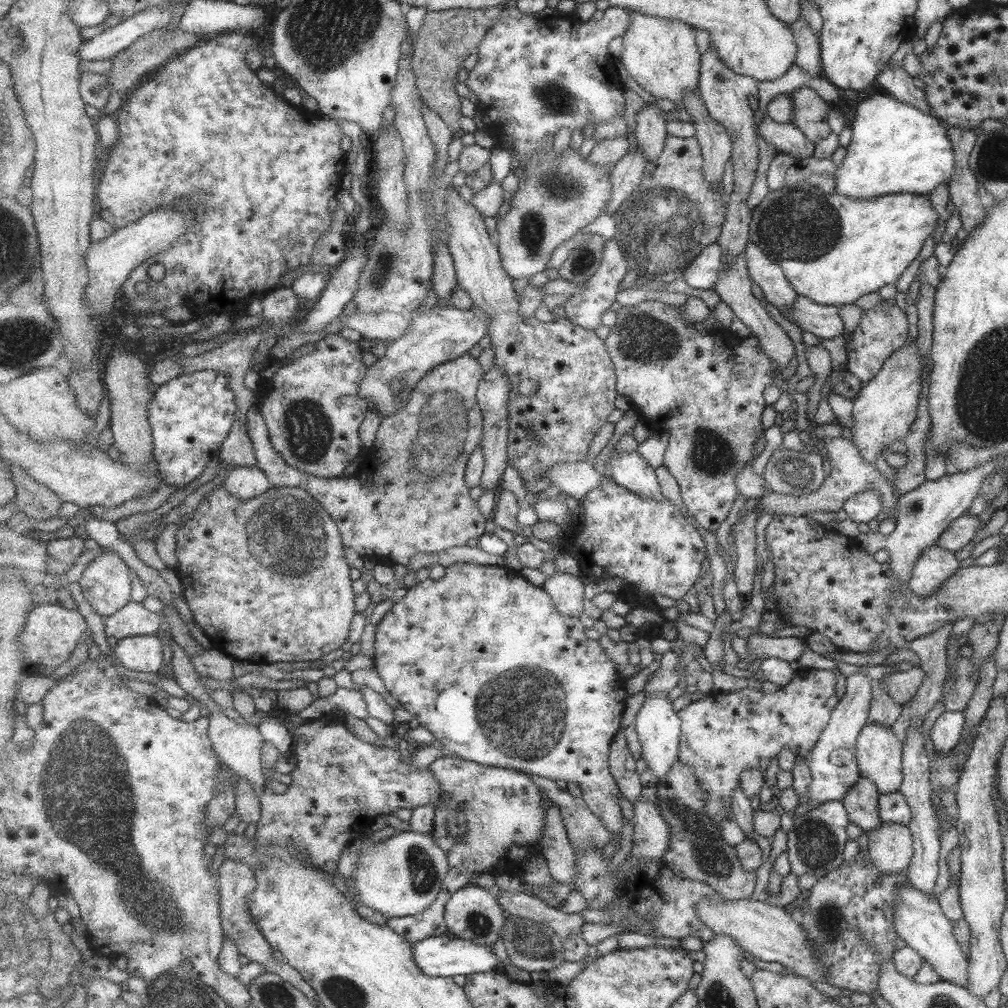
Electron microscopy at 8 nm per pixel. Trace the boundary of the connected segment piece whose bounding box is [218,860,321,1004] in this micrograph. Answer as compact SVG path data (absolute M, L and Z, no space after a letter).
M226 860L222 863L218 872L220 874L221 916L222 926L225 930L225 940L233 942L233 945L237 945L239 953L247 957L250 961L265 964L267 973L277 974L277 976L283 978L285 981L289 981L299 990L302 990L311 1002L312 1000L317 1000L321 1004L318 1000L318 993L303 979L299 971L289 965L285 960L278 962L273 959L273 948L269 941L265 939L263 933L261 933L261 929L257 927L257 921L253 919L253 914L249 911L249 894L253 894L255 888L257 888L253 867L248 864L235 863L233 860Z

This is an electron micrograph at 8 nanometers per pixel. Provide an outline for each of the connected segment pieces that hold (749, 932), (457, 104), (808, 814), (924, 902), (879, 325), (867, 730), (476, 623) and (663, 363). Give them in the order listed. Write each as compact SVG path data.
M755 900L729 901L715 904L713 901L701 901L697 905L697 914L717 936L731 936L744 951L751 953L757 960L776 962L793 974L808 981L821 981L825 968L811 956L811 945L805 942L805 929L801 928L795 915L786 913L783 908L755 902Z
M494 7L480 10L459 8L440 12L428 11L424 17L413 48L412 66L417 78L416 84L424 102L451 127L453 132L461 130L461 96L457 92L459 70L471 54L480 52L480 44L495 21L501 19L503 9Z
M827 801L820 803L816 809L805 807L801 822L800 826L793 826L786 832L784 854L788 856L790 872L798 877L802 874L812 874L817 878L823 877L841 865L843 861L842 852L847 841L845 826L850 823L844 806L840 801Z
M908 882L901 885L897 892L897 902L893 906L893 929L905 945L931 966L939 980L966 988L968 959L965 959L965 954L957 945L952 935L952 925L940 910L936 897L915 890Z
M875 307L866 310L861 316L859 324L855 327L851 339L846 343L846 370L857 380L870 381L884 366L884 362L892 356L907 338L907 315L899 307Z
M866 722L856 738L856 763L860 776L873 782L878 793L898 790L901 779L902 742L888 726Z
M458 563L447 567L445 569L445 574L437 580L427 578L424 581L416 584L407 590L406 595L398 602L394 603L390 611L388 611L381 622L377 627L377 644L375 644L375 669L380 674L380 677L383 678L385 684L387 685L388 692L393 699L396 699L399 703L399 706L407 710L412 717L416 718L420 726L426 728L431 732L437 740L439 740L446 751L450 754L455 754L457 757L461 757L465 760L473 760L473 762L489 765L491 767L499 768L509 768L515 769L523 772L529 772L530 774L541 776L543 778L548 778L551 780L564 780L567 782L576 782L581 788L580 796L584 799L584 803L603 821L605 826L614 834L614 840L618 842L620 837L621 826L623 826L623 816L621 815L621 806L619 806L619 793L620 786L616 781L616 777L613 776L613 773L610 768L610 750L613 744L616 734L623 730L621 727L621 720L623 720L623 712L625 712L625 704L627 702L627 690L625 690L625 678L619 672L613 658L607 654L605 647L599 642L599 640L592 640L587 636L587 628L581 624L581 620L578 617L573 615L564 615L553 602L552 596L544 589L543 586L537 587L531 582L528 582L519 571L509 569L505 567L495 567L495 566L478 566L477 564L467 564L467 563Z
M650 300L640 302L638 305L623 307L616 311L616 323L610 329L609 335L606 338L606 345L613 364L616 366L618 378L617 388L620 394L630 398L630 403L639 408L644 415L644 419L656 431L669 430L671 439L669 439L669 447L665 454L664 466L669 473L675 478L680 486L682 501L686 506L686 510L691 516L694 516L701 527L707 529L710 533L715 534L721 526L721 522L725 522L731 514L731 508L739 496L737 489L737 476L741 474L741 470L751 464L753 461L753 445L758 436L763 433L761 424L761 410L766 407L761 392L765 390L765 386L772 384L773 377L770 375L774 370L779 370L778 364L769 358L762 349L762 344L759 337L750 333L749 337L737 336L729 328L717 328L713 332L702 331L696 327L696 322L689 319L683 314L681 307L676 307L670 304L665 304L661 301Z

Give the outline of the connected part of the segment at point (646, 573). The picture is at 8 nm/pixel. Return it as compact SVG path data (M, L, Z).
M603 480L601 487L594 489L584 500L585 522L581 524L581 540L566 540L563 552L574 557L580 564L582 578L595 576L598 580L621 578L622 585L629 584L635 590L646 591L649 596L657 594L679 600L691 590L701 570L703 560L707 560L707 546L701 532L685 518L673 502L663 500L655 502L651 498L643 498L627 488L622 488L612 480Z

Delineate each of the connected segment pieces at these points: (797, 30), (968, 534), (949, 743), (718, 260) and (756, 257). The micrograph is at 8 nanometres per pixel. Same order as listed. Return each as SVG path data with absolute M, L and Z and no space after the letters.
M801 17L795 19L790 24L790 27L793 29L794 40L798 46L796 60L794 60L793 64L811 78L821 78L817 74L817 72L821 72L817 36L809 28L808 22Z
M963 514L959 519L949 523L940 538L936 539L936 545L954 554L966 547L967 544L969 545L974 534L977 534L977 531L982 527L977 516Z
M962 711L942 712L933 721L928 734L937 753L947 753L957 746L960 734L965 728Z
M719 243L709 245L686 267L683 276L686 283L696 289L713 289L720 279L722 258L722 246Z
M755 241L746 246L745 257L750 275L762 290L764 299L784 316L797 294L785 278L782 268Z

